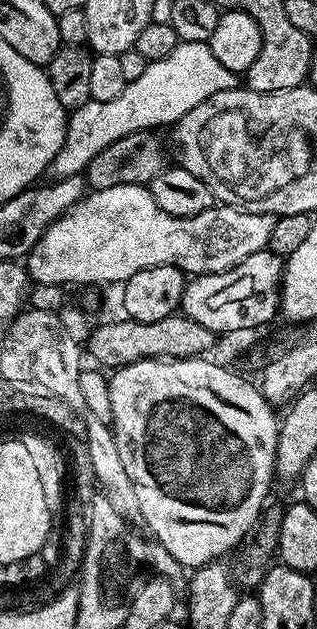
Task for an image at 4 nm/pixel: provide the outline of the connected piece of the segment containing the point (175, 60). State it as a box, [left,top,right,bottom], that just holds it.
[49,42,240,177]

